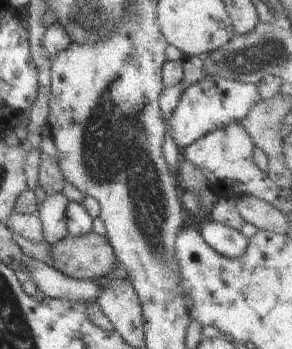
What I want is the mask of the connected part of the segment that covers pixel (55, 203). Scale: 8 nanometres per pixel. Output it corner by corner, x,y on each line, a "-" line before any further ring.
65,193
49,194
38,210
37,215
43,225
44,240
51,246
55,246
57,242
61,242
69,235
66,224
67,218
65,218
65,208
69,202

